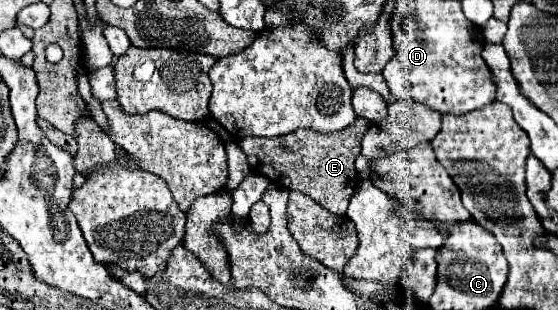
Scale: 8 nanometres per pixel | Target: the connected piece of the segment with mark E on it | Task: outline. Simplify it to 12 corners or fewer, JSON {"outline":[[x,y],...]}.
{"outline":[[369,121],[245,137],[253,171],[345,215]]}

